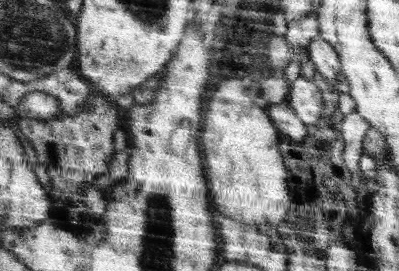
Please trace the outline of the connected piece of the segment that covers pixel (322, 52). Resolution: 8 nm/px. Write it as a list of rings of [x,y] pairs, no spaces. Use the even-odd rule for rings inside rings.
[[[323,36],[314,39],[309,46],[312,60],[316,63],[318,70],[328,78],[328,82],[337,87],[340,84],[338,76],[343,72],[343,64],[340,53],[336,47],[328,42]]]

